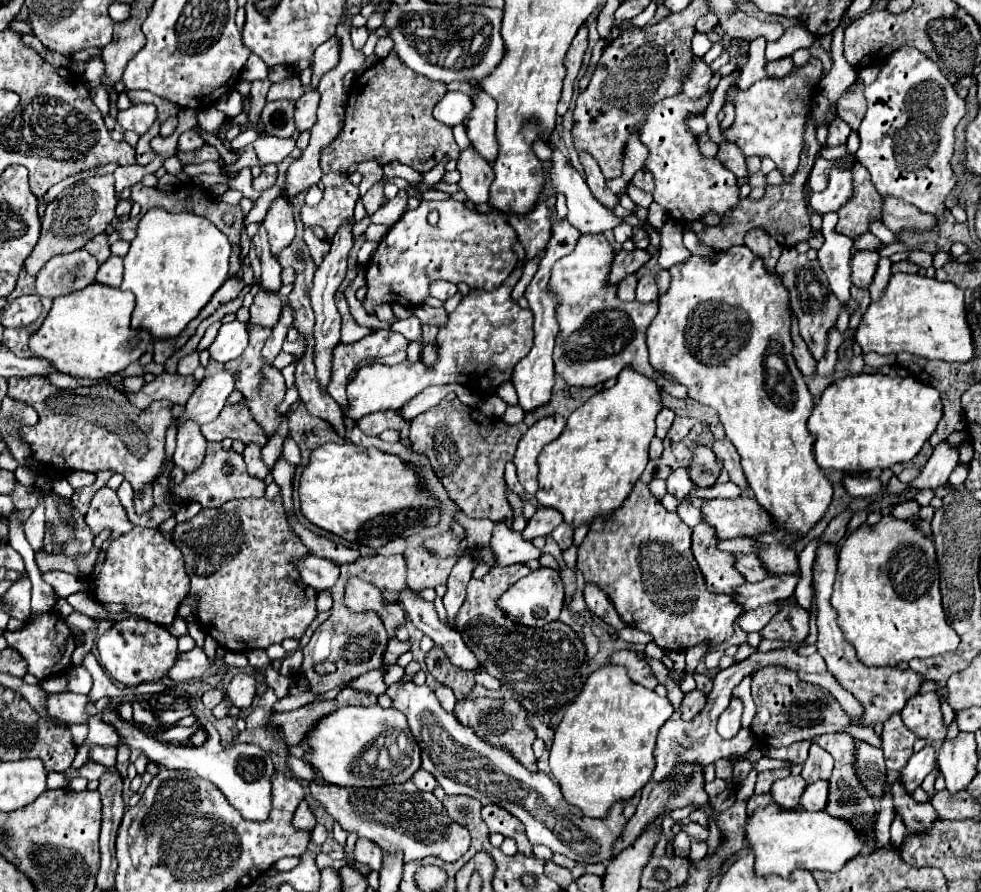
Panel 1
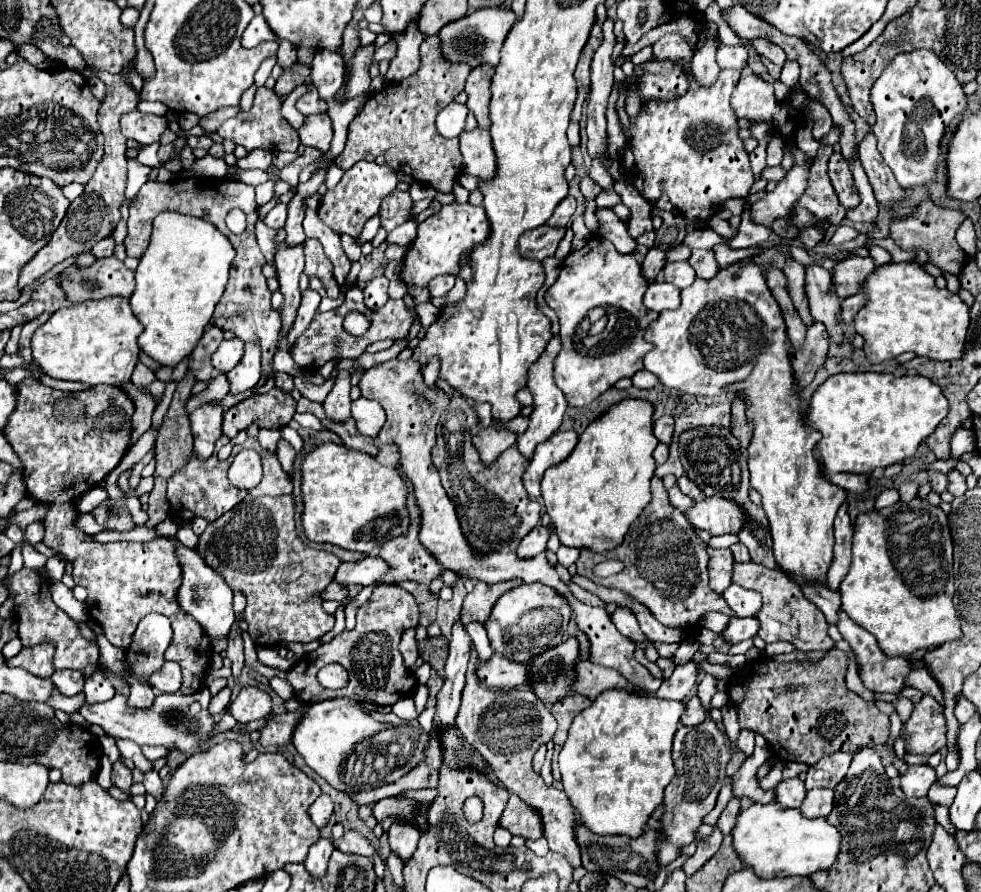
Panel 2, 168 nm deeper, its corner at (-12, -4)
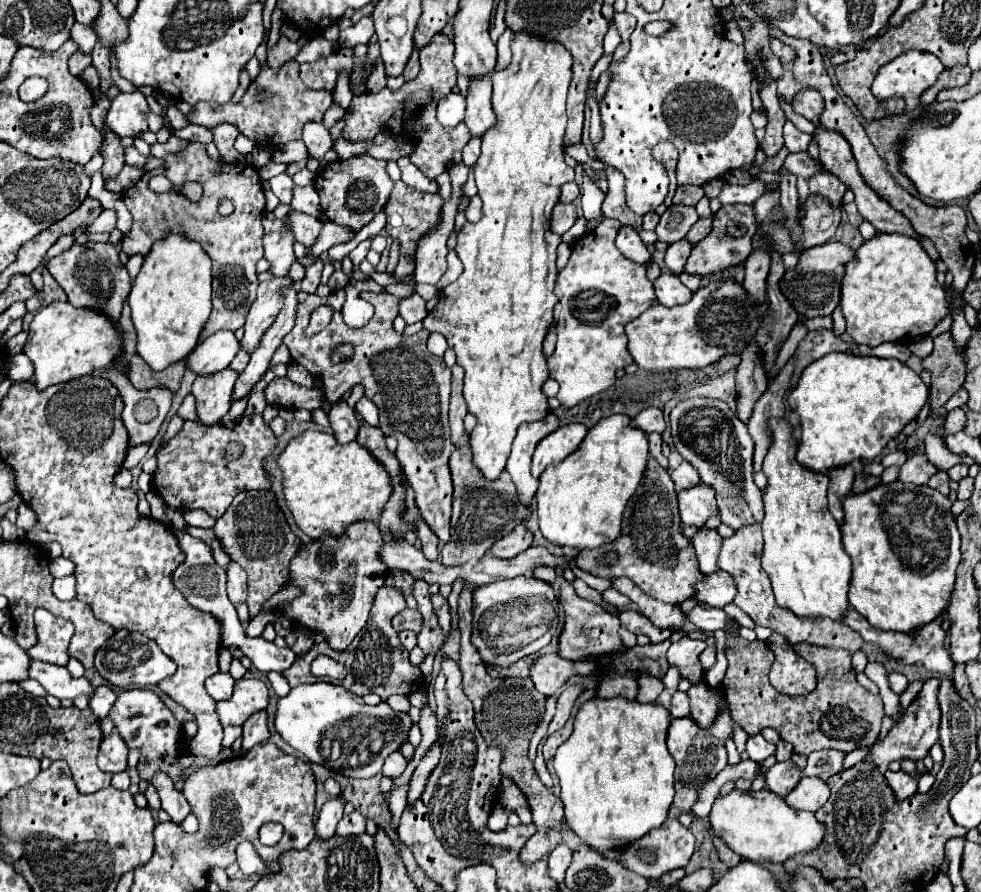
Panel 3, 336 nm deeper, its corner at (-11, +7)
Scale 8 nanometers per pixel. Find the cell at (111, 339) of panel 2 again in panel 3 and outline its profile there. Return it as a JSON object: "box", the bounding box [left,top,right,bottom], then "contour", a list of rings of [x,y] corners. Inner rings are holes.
{"box":[23,301,123,391],"contour":[[[55,301],[35,313],[23,353],[33,363],[35,387],[43,391],[51,385],[93,375],[95,371],[109,367],[111,361],[123,353],[123,339],[121,331],[115,329],[115,325],[103,313],[93,309],[77,309],[71,303]]]}

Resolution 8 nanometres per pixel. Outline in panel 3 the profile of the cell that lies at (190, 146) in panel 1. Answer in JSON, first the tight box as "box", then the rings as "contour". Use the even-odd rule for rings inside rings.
{"box":[175,125,213,145],"contour":[[[187,125],[185,129],[176,131],[175,136],[189,140],[190,142],[200,142],[205,145],[213,141],[211,129],[199,125]],[[185,135],[189,135],[189,137],[185,137]]]}

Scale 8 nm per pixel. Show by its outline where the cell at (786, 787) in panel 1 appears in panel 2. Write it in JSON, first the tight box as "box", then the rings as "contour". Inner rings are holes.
{"box":[776,778,806,808],"contour":[[[792,778],[792,780],[782,780],[776,788],[776,798],[782,806],[786,808],[800,808],[800,804],[804,802],[806,796],[806,788],[804,782],[800,778]]]}

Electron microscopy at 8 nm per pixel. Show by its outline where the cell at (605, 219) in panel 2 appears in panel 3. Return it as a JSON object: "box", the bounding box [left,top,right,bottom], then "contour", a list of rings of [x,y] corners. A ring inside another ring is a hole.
{"box":[617,227,653,265],"contour":[[[621,227],[619,235],[617,235],[617,247],[627,259],[631,259],[639,265],[647,265],[647,263],[653,261],[653,253],[641,241],[639,233],[633,227]]]}

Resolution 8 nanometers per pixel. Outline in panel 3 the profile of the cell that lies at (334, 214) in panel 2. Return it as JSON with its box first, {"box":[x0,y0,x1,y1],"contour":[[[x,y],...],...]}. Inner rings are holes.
{"box":[315,155,393,233],"contour":[[[369,155],[355,157],[349,161],[327,163],[315,177],[315,187],[321,197],[321,211],[325,219],[341,227],[349,227],[353,233],[365,227],[383,209],[393,189],[393,181],[387,175],[385,165],[387,161],[379,161]]]}

